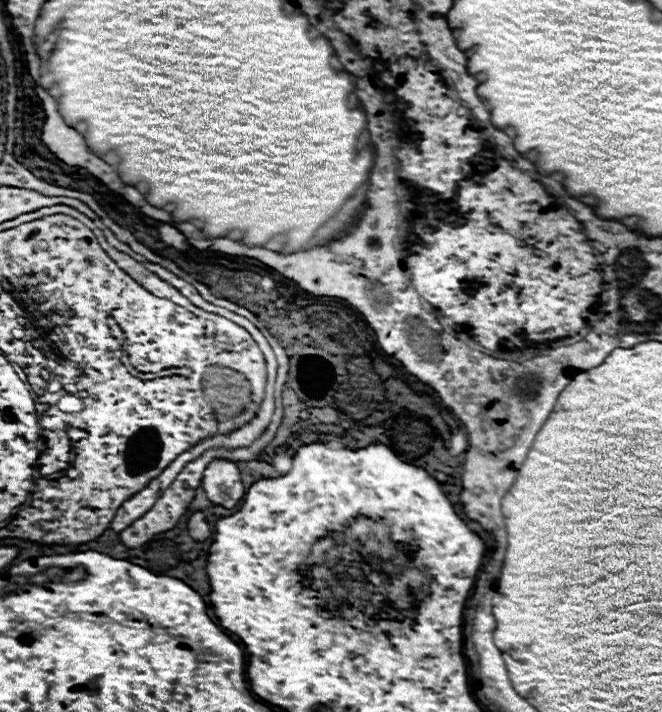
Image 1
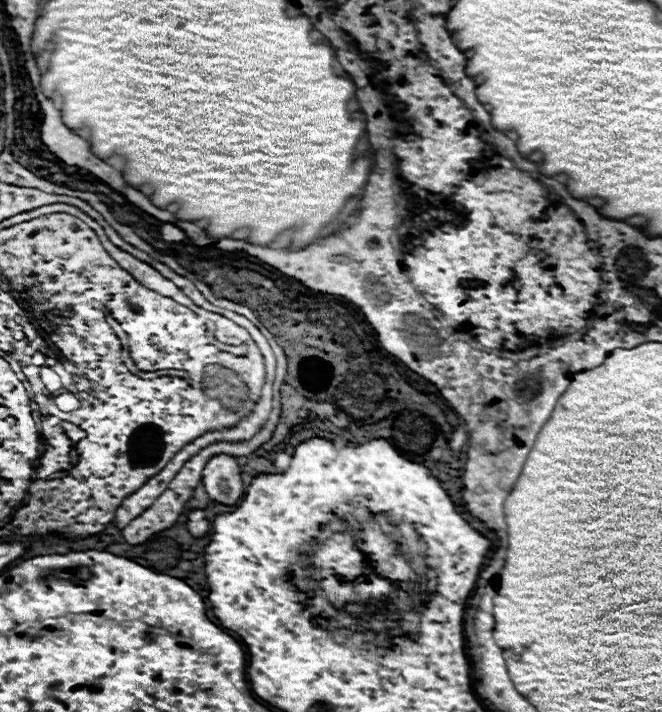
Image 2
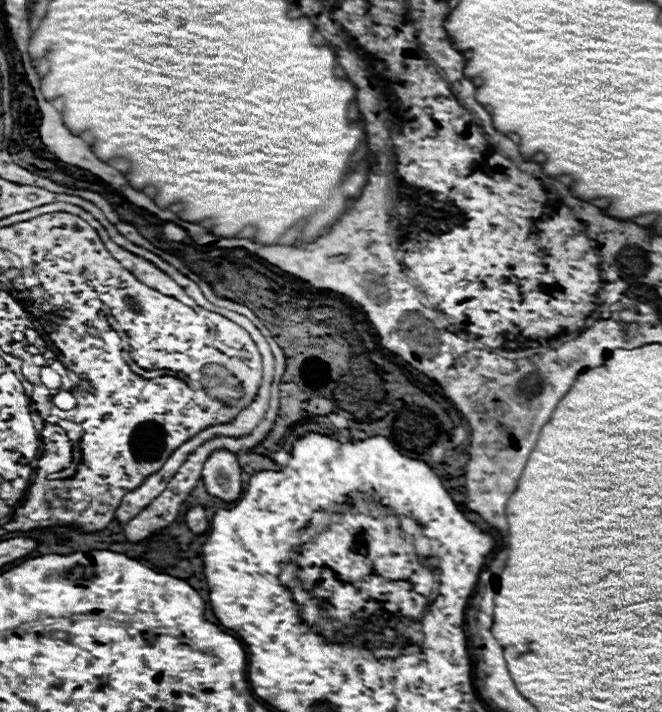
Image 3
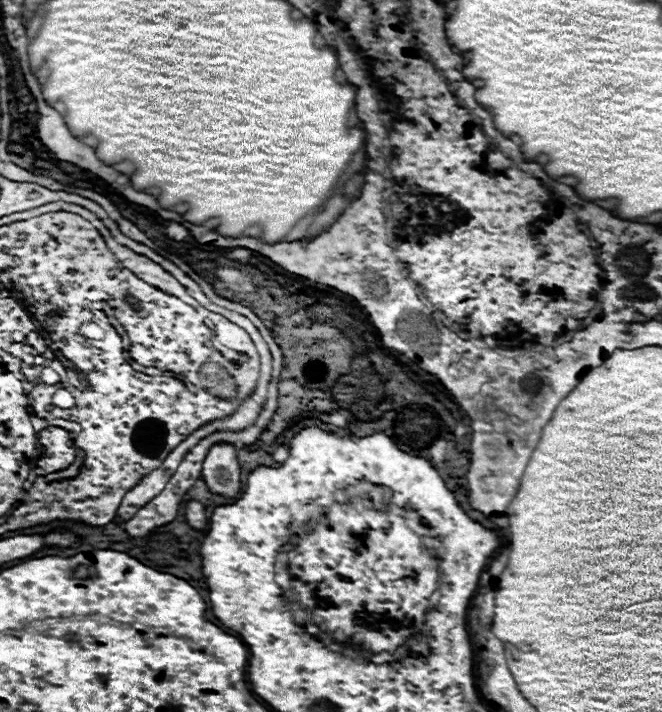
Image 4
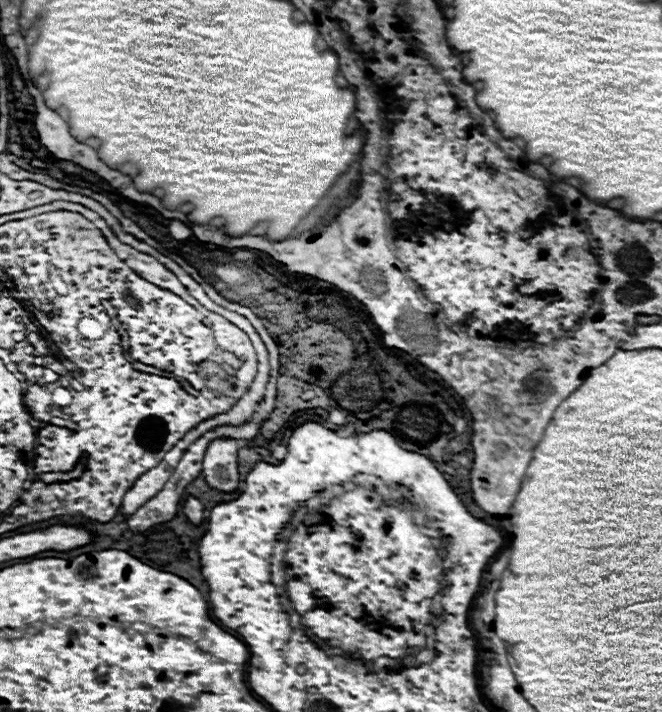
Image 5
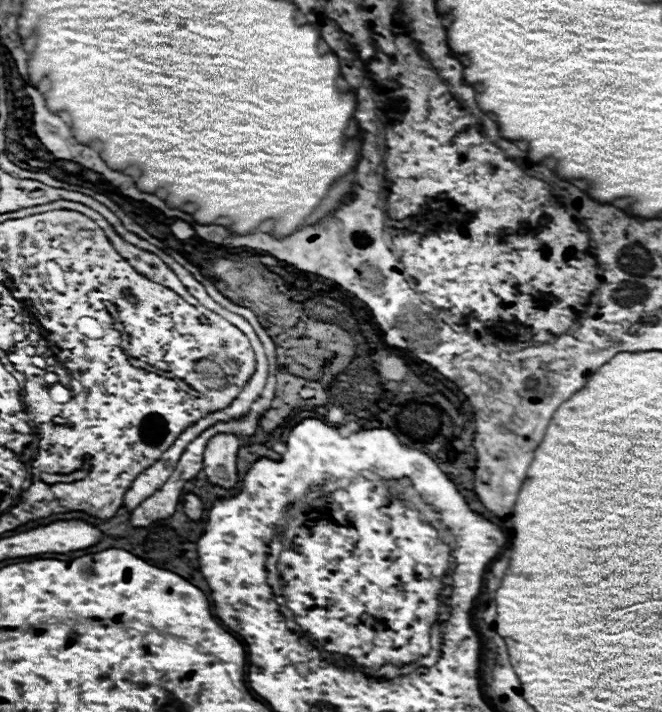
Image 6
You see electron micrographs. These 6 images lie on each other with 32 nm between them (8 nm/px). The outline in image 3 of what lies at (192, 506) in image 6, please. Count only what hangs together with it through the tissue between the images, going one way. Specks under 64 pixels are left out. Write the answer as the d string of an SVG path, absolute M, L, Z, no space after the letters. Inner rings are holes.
M190 506L186 510L186 524L194 534L202 534L208 528L208 518L202 506Z

